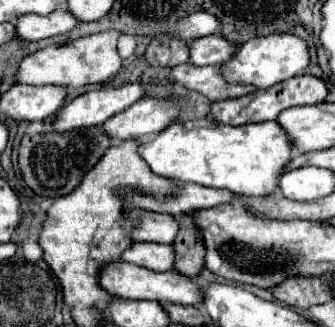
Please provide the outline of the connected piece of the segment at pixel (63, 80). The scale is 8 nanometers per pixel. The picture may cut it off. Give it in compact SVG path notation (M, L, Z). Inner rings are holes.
M102 31L96 35L86 35L74 41L68 41L64 45L48 45L28 57L22 59L20 63L20 71L18 71L18 83L28 83L28 85L64 85L64 87L84 87L90 83L102 83L108 81L110 77L114 77L118 73L118 69L122 67L122 57L118 55L118 37L122 33L120 31Z

